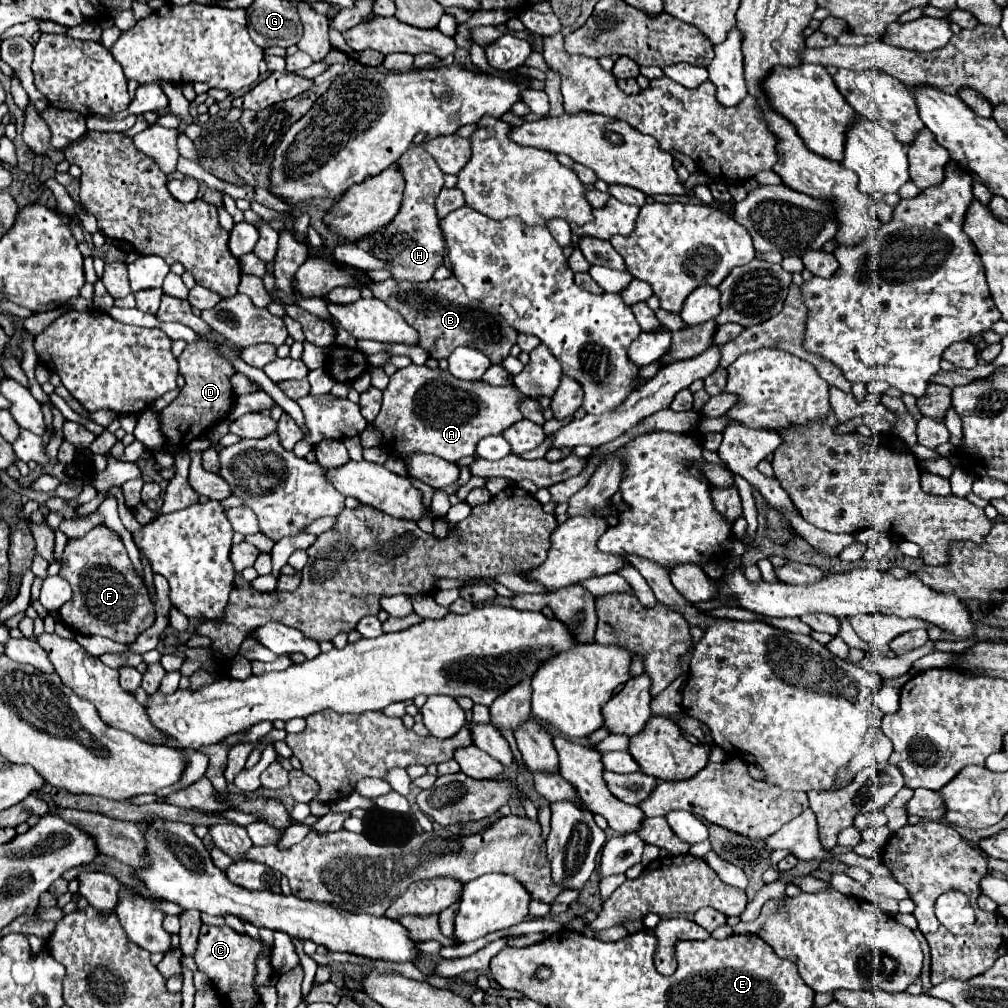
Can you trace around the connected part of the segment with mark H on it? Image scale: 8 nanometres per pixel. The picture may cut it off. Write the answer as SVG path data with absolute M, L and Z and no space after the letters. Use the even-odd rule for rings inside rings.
M415 136L411 148L403 152L403 156L395 162L395 166L403 172L405 190L403 190L403 204L397 212L397 216L391 220L391 224L383 230L383 244L379 244L379 250L375 248L375 258L389 264L389 272L393 280L409 280L409 282L427 282L431 280L433 272L443 264L445 248L441 240L439 230L439 216L435 210L435 200L443 188L443 170L431 160L429 152L421 148L423 136ZM401 234L397 244L393 244L393 236Z

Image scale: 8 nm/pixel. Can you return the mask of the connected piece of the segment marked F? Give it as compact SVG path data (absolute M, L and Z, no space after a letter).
M95 526L91 532L87 532L83 538L69 540L61 558L61 576L71 584L73 588L73 598L59 608L59 616L65 626L69 626L75 634L85 634L85 636L103 636L113 642L121 644L131 644L135 638L145 632L153 622L155 622L155 608L153 602L149 600L149 594L143 586L143 580L137 576L137 572L131 566L131 560L125 552L123 542L115 532L107 526Z

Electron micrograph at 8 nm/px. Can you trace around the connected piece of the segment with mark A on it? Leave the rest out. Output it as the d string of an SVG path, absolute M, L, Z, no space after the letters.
M411 364L391 376L389 386L383 390L383 406L375 420L375 426L383 432L383 446L389 448L389 454L405 458L413 452L429 452L449 462L457 462L459 458L473 456L475 446L481 438L489 434L501 434L523 420L523 414L519 412L519 404L523 400L525 396L515 386L491 386L483 380L465 382L457 380L447 370L431 370L427 366Z

